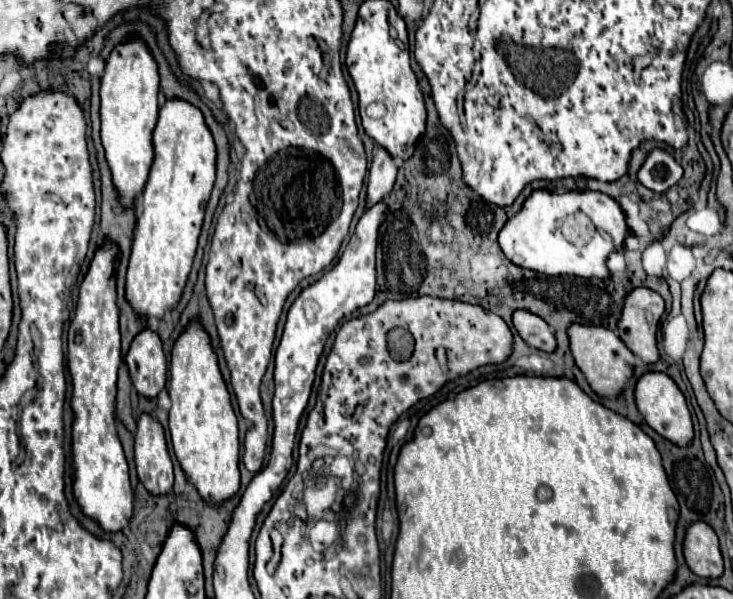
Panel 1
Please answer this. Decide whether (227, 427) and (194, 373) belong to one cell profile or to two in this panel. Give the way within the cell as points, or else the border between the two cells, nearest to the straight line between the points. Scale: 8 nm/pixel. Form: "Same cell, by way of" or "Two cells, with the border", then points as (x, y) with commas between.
Same cell, by way of (223, 422), (210, 420), (209, 397)

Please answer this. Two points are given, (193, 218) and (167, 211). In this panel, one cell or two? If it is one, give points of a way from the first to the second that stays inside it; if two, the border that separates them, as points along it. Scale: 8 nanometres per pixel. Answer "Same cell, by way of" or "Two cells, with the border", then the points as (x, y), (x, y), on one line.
Same cell, by way of (192, 217), (186, 220)

